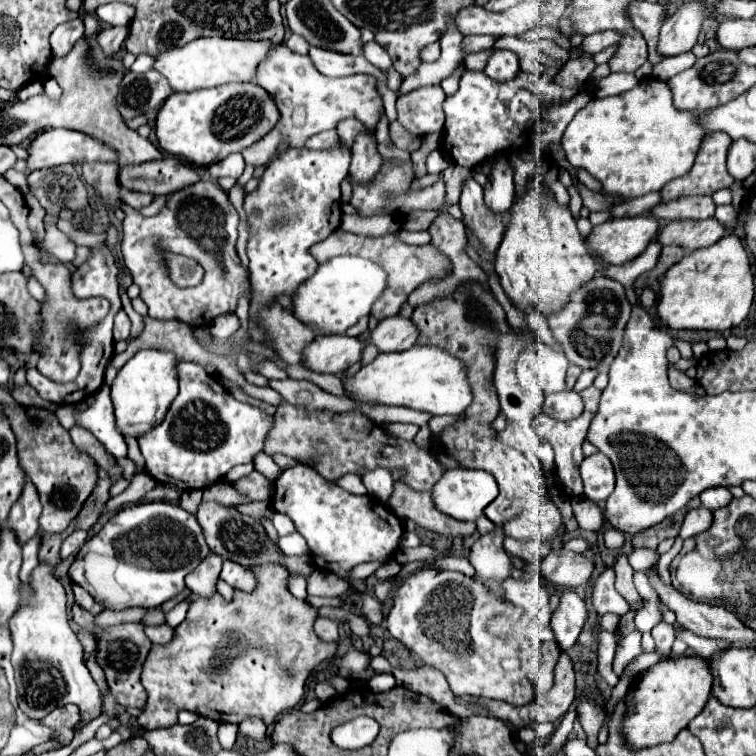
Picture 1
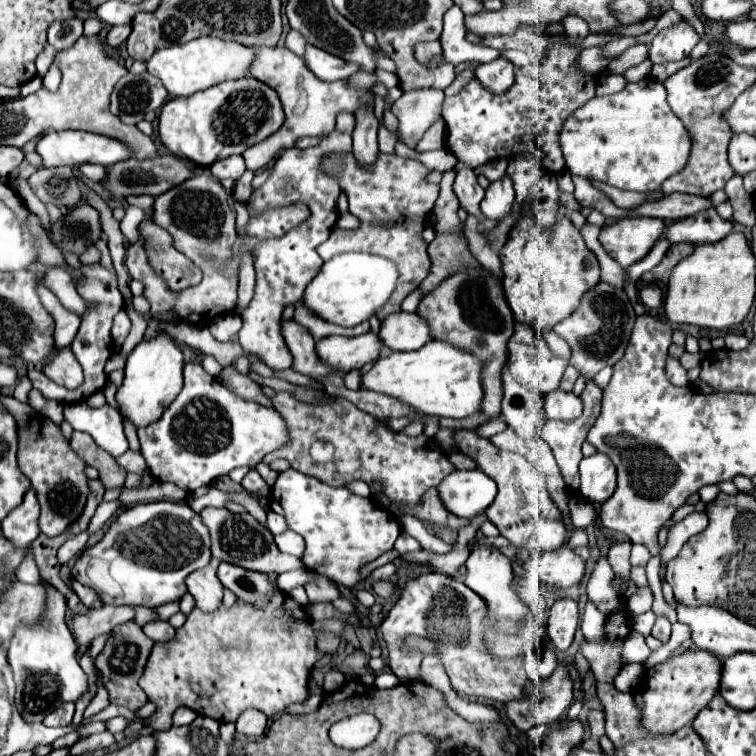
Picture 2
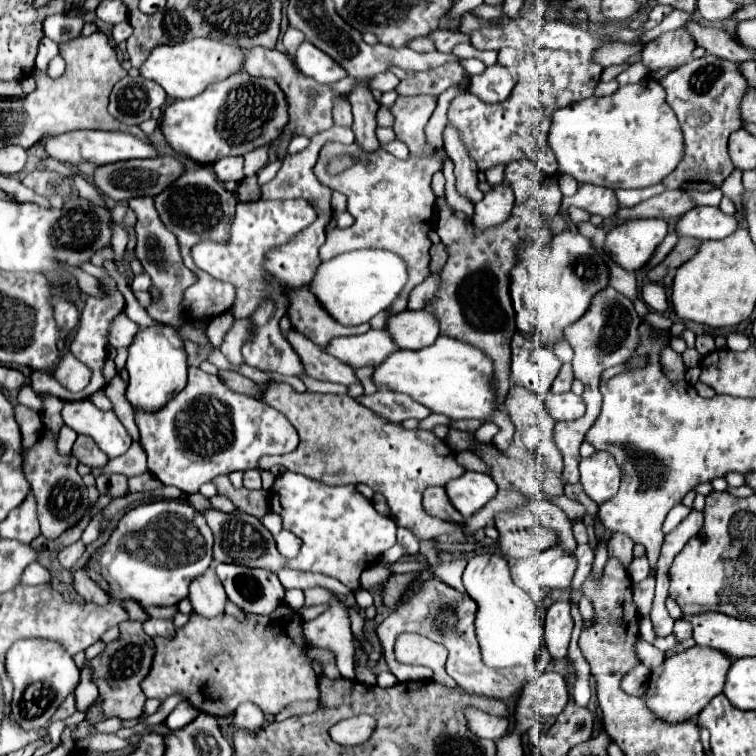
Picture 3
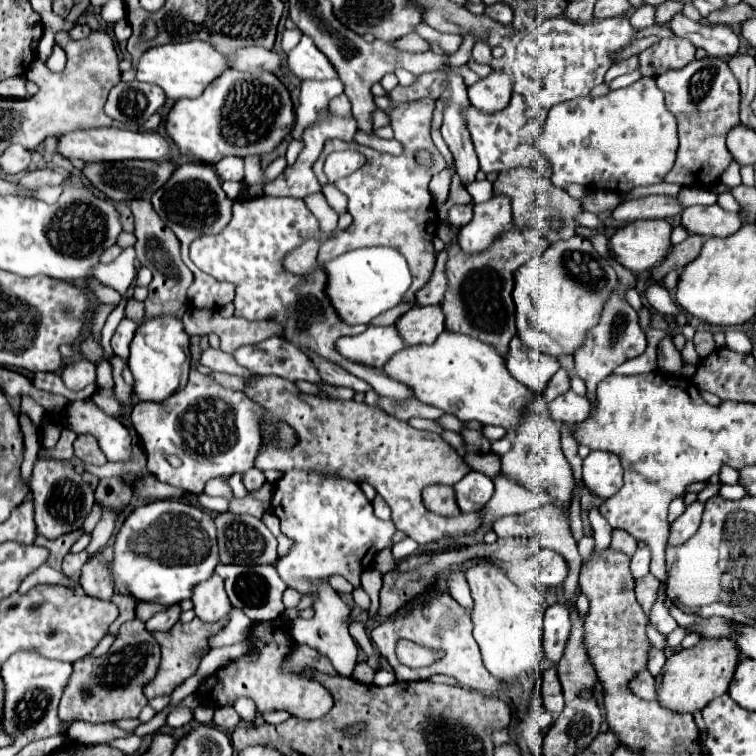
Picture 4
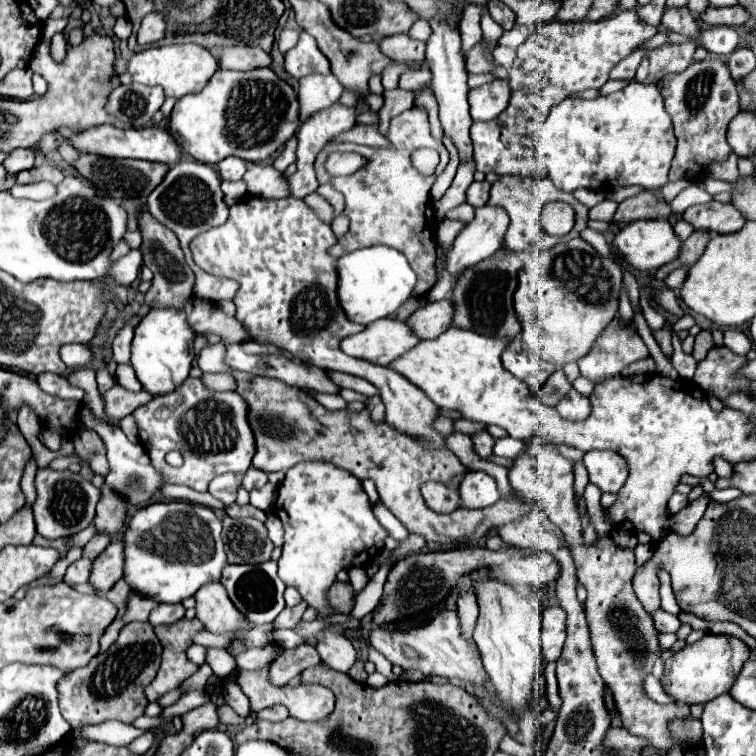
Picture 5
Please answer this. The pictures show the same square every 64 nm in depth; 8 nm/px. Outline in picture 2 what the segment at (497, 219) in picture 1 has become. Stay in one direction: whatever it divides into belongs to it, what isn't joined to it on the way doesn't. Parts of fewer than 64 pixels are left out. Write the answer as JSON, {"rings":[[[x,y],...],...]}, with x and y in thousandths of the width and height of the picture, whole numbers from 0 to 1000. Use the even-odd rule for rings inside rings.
{"rings":[[[606,212],[601,222],[603,222],[603,238],[601,238],[598,246],[601,246],[601,251],[603,251],[603,259],[606,259],[606,265],[608,265],[608,272],[611,272],[616,280],[632,286],[632,291],[635,291],[643,302],[651,302],[656,294],[648,294],[648,291],[643,291],[643,288],[635,283],[635,267],[638,267],[638,262],[640,262],[640,249],[632,246],[627,222],[619,222],[619,217],[614,217],[611,212]]]}

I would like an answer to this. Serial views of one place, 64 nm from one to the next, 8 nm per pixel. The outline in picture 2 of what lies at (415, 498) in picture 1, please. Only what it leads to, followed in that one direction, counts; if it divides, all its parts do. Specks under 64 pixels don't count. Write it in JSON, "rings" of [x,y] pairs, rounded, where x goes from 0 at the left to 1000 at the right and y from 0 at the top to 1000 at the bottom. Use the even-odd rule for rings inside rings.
{"rings":[[[566,648],[558,661],[556,661],[556,669],[550,669],[548,680],[556,685],[556,688],[569,688],[579,696],[587,696],[587,698],[598,698],[598,701],[608,701],[611,696],[619,693],[616,685],[608,685],[608,683],[601,683],[598,677],[593,677],[582,661],[582,653],[579,648]]]}

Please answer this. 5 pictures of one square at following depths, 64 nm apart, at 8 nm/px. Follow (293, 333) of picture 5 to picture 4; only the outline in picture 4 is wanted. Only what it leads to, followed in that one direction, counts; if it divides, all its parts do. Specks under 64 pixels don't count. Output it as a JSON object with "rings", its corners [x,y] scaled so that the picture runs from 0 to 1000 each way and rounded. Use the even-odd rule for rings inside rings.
{"rings":[[[362,259],[320,262],[310,267],[307,291],[294,307],[270,310],[254,320],[251,341],[272,362],[312,376],[310,418],[325,423],[368,426],[376,434],[376,450],[381,450],[397,463],[407,463],[429,476],[437,476],[439,481],[452,484],[463,495],[484,503],[503,524],[516,526],[521,534],[548,526],[545,513],[540,513],[537,508],[529,508],[516,497],[508,497],[508,492],[495,484],[463,479],[444,466],[447,447],[460,442],[476,442],[484,437],[484,431],[463,431],[455,423],[450,423],[439,399],[431,394],[434,365],[429,360],[426,347],[421,347],[415,360],[405,365],[386,362],[378,357],[376,341],[384,333],[389,333],[397,323],[402,323],[402,317],[410,315],[429,323],[429,317],[434,317],[437,310],[426,307],[418,286],[405,275],[402,265]]]}

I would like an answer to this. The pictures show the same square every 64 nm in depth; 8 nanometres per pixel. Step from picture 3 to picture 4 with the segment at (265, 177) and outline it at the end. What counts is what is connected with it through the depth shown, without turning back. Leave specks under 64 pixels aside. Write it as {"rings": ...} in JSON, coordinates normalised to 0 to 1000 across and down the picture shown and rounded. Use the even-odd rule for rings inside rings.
{"rings":[[[378,208],[366,209],[362,212],[351,225],[349,231],[352,233],[352,238],[358,239],[362,238],[376,222],[380,220]]]}

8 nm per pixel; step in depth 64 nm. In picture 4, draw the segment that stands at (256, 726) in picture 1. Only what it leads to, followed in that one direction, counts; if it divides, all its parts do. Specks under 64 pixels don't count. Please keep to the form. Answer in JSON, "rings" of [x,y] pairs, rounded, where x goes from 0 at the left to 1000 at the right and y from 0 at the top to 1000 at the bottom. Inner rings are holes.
{"rings":[[[315,923],[310,931],[310,939],[317,944],[317,950],[323,952],[323,955],[336,955],[339,952],[339,947],[341,947],[341,942],[339,942],[339,934],[336,934],[336,929],[333,926],[328,926],[328,923]]]}

